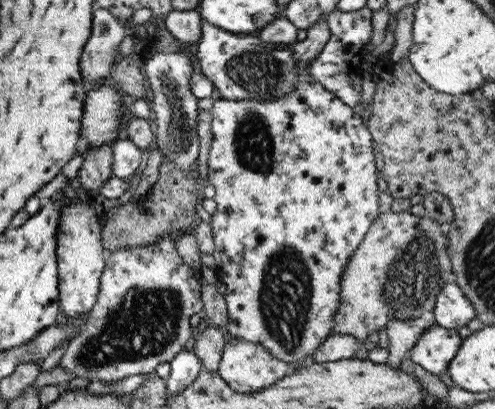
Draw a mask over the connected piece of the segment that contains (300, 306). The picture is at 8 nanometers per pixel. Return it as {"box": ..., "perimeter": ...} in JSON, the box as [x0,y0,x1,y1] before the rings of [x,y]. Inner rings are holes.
{"box":[208,16,379,371],"perimeter":[[[323,16],[312,28],[307,30],[307,37],[302,41],[296,41],[291,48],[295,64],[299,67],[299,79],[295,89],[288,93],[286,97],[276,97],[269,101],[262,100],[226,100],[218,99],[213,103],[211,110],[211,133],[210,153],[208,159],[208,183],[212,184],[216,190],[213,199],[218,208],[212,214],[212,234],[216,251],[212,254],[215,258],[216,271],[221,276],[221,283],[226,285],[227,302],[227,325],[228,333],[244,341],[259,343],[274,358],[279,358],[284,362],[291,362],[295,366],[294,371],[301,364],[314,355],[326,339],[329,338],[333,329],[334,315],[340,306],[340,280],[344,267],[348,264],[356,248],[362,243],[364,237],[369,232],[374,219],[378,217],[379,196],[376,163],[374,152],[372,151],[373,138],[371,132],[362,122],[362,116],[351,106],[344,104],[333,92],[326,90],[324,86],[312,77],[309,73],[309,62],[319,57],[320,51],[329,41],[329,23],[327,16]]]}

